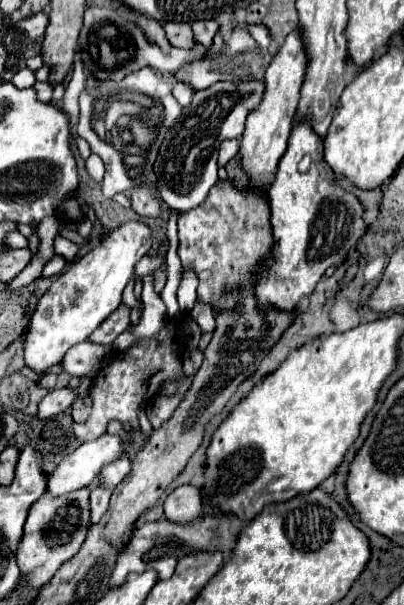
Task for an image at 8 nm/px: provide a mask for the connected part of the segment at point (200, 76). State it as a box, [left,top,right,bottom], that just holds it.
[174,25,270,89]

